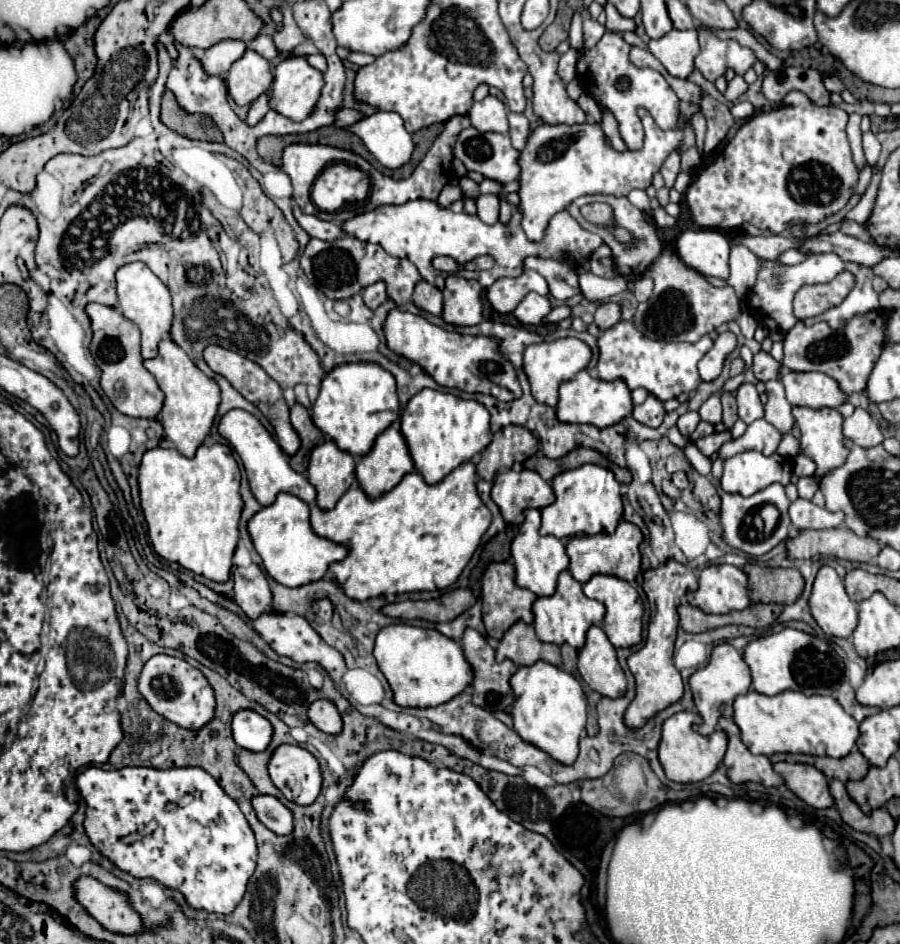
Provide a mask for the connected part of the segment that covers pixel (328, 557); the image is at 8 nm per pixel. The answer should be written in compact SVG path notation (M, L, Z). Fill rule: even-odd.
M280 493L272 505L262 507L248 521L248 533L258 555L264 561L264 569L280 585L300 587L310 581L318 581L326 575L330 563L342 561L348 553L342 545L318 537L310 529L308 515L308 505L302 499L290 493Z

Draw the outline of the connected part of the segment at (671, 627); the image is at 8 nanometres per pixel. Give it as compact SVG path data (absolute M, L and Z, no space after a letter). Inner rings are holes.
M668 561L664 567L650 569L644 573L644 591L650 601L650 623L648 623L648 637L644 647L638 653L632 653L628 657L628 667L634 673L636 679L636 697L628 705L624 713L624 723L628 729L640 729L648 719L654 719L656 713L670 707L672 703L680 701L684 695L684 683L680 679L680 671L672 663L672 651L676 641L676 629L678 629L678 605L682 601L682 595L689 590L695 591L698 587L697 574L676 561Z

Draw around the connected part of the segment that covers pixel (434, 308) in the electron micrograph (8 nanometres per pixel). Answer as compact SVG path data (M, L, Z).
M420 281L414 289L414 297L412 297L412 303L422 309L422 311L428 311L432 313L434 317L440 317L442 315L442 291L436 289L432 283L428 281Z

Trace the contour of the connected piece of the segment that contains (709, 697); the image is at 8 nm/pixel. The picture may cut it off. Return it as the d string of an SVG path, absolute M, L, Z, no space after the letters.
M720 643L712 649L712 657L710 657L710 663L702 669L698 669L692 677L690 677L690 689L692 689L692 695L694 695L694 703L696 703L696 709L702 717L702 725L700 725L700 735L710 735L716 725L718 725L718 719L722 715L730 715L732 711L732 703L738 695L746 695L748 689L750 689L750 683L752 683L752 677L750 677L750 669L748 665L744 663L742 655L728 643Z

